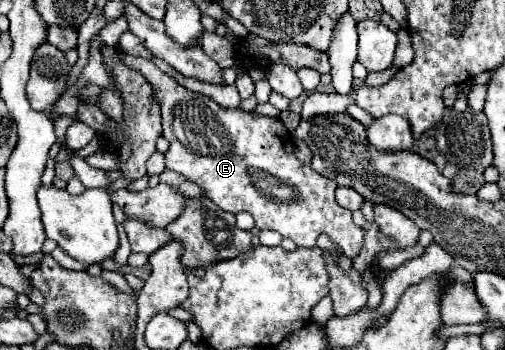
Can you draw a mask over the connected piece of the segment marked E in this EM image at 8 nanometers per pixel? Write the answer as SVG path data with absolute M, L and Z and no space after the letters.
M122 56L126 64L132 64L148 78L160 100L164 138L170 142L166 168L198 184L222 210L232 214L246 210L254 216L256 228L272 228L294 240L296 246L312 248L320 234L328 234L340 244L344 256L356 258L360 254L364 232L352 222L352 212L336 204L334 192L338 184L298 162L292 136L278 118L224 108L208 96L186 90L150 60Z

